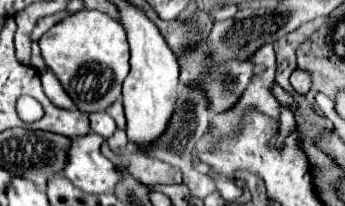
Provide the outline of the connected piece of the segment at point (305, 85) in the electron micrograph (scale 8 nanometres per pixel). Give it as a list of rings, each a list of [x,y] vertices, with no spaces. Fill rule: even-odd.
[[[295,69],[293,75],[291,75],[291,85],[293,85],[295,93],[305,95],[311,89],[311,77],[309,77],[309,73],[301,71],[301,69]]]

